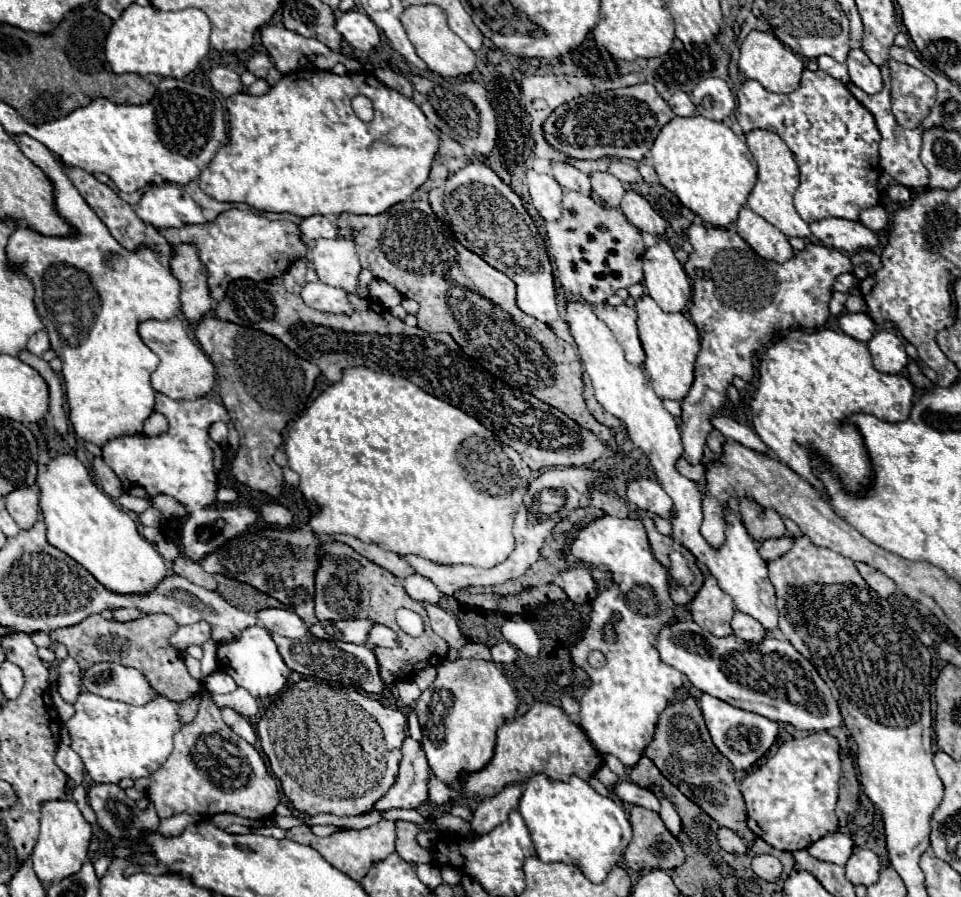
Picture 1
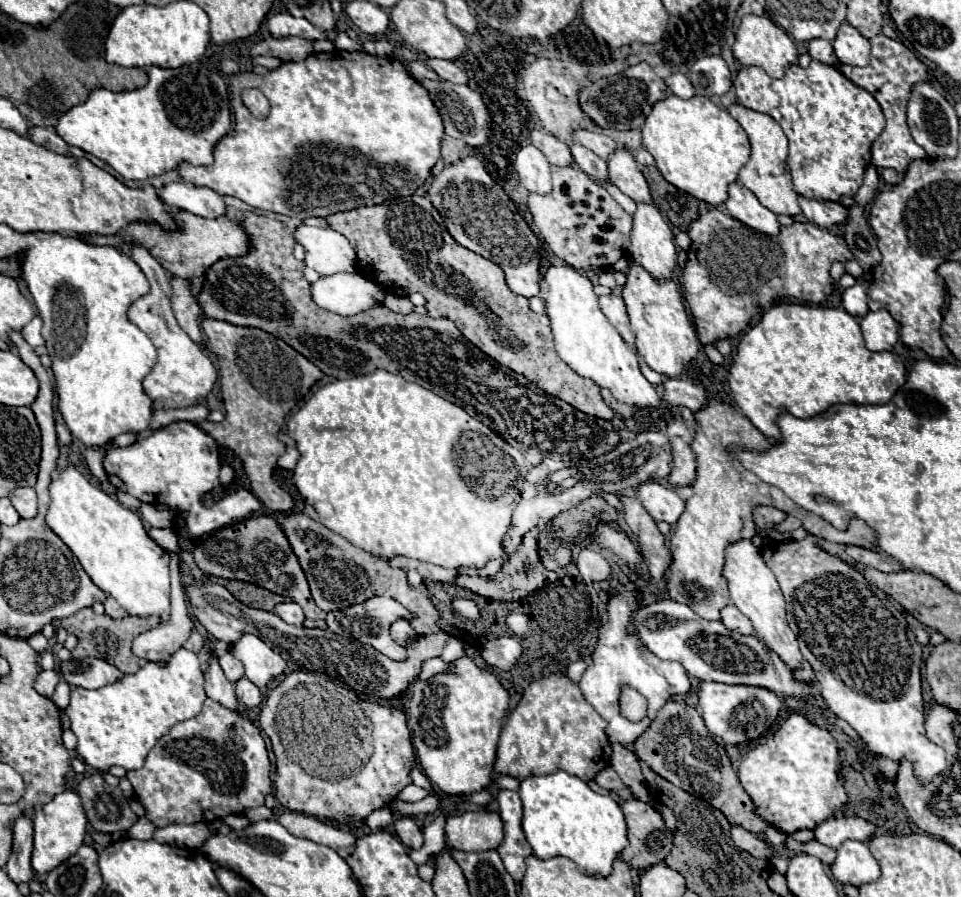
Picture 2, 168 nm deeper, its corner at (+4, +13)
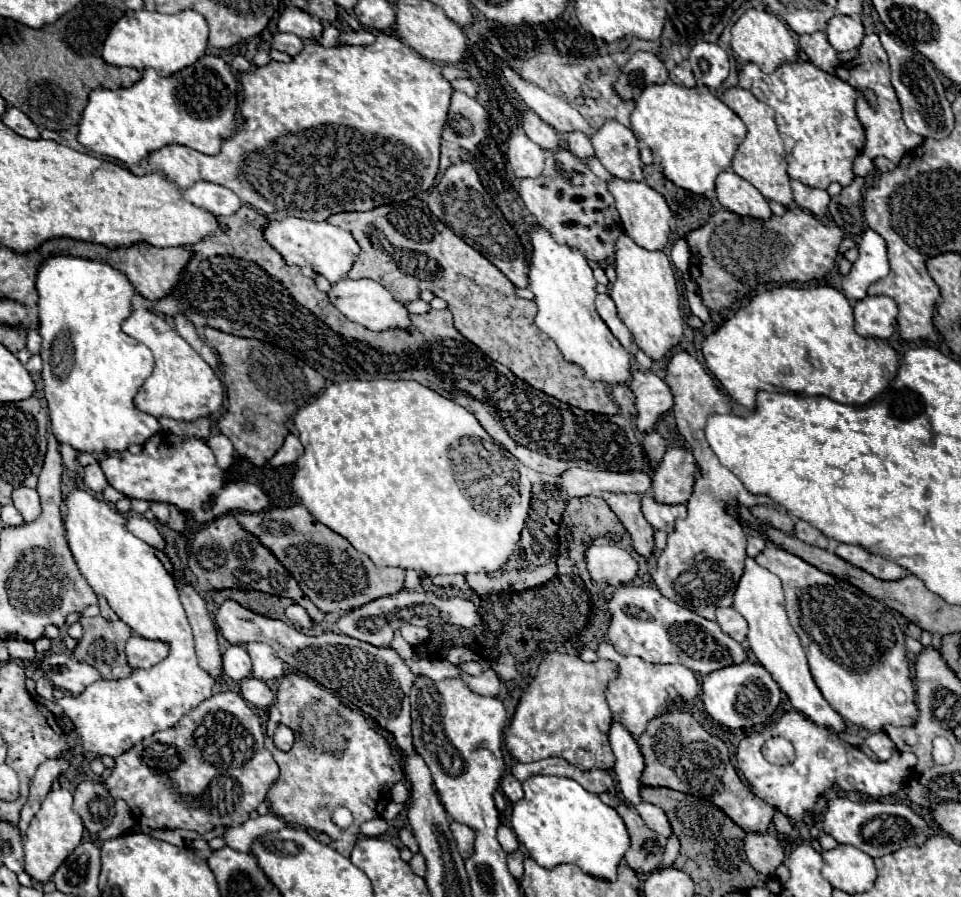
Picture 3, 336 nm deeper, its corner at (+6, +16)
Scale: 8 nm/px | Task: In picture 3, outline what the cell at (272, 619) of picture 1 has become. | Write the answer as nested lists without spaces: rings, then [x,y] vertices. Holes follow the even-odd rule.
[[[291,604],[291,606],[285,610],[285,616],[287,616],[287,620],[289,620],[297,630],[303,630],[303,628],[311,628],[311,626],[313,626],[313,620],[307,616],[305,608],[301,608],[299,604]]]

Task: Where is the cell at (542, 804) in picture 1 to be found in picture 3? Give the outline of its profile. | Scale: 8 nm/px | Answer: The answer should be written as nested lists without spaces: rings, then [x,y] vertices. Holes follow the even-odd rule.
[[[531,776],[523,782],[523,792],[525,796],[513,806],[511,826],[539,866],[553,868],[567,862],[595,878],[615,880],[617,866],[629,848],[627,828],[615,808],[571,778]]]

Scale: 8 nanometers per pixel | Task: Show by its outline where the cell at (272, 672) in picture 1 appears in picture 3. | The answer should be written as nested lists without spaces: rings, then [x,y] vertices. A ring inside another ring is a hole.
[[[249,642],[245,644],[247,654],[253,660],[253,676],[259,680],[273,680],[277,676],[283,676],[283,660],[273,652],[271,646],[261,642]]]

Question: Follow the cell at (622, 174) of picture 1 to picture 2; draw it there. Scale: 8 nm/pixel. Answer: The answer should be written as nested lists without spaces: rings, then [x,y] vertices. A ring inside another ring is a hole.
[[[573,129],[571,135],[573,135],[575,143],[589,147],[593,153],[597,153],[603,159],[607,159],[609,151],[613,151],[613,147],[617,147],[617,143],[603,133],[595,133],[595,131],[587,131],[587,129]]]

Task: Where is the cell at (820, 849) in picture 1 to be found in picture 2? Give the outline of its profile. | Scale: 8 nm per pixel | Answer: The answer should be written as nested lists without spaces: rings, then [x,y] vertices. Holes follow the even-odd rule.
[[[831,817],[815,829],[815,839],[837,849],[847,839],[869,841],[875,835],[875,831],[877,825],[861,817]]]

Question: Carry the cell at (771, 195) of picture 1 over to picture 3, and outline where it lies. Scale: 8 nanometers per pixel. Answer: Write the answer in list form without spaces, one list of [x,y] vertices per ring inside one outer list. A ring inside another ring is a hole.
[[[731,88],[725,90],[723,94],[723,102],[743,120],[743,124],[747,126],[747,136],[743,140],[743,144],[737,148],[735,158],[733,158],[733,172],[737,176],[741,176],[743,180],[751,182],[769,202],[779,202],[785,208],[793,206],[793,192],[791,192],[791,178],[787,174],[787,160],[785,160],[785,148],[783,148],[783,140],[777,132],[777,124],[775,124],[775,112],[759,102],[749,90],[743,88]]]

